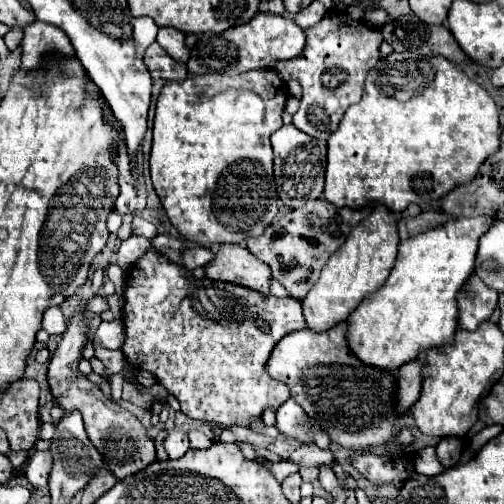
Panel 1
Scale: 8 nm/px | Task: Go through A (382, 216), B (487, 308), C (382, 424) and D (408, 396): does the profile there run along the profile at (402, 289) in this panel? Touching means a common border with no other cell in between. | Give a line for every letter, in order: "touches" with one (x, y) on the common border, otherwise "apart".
A: touches (380, 286)
B: touches (456, 298)
C: touches (359, 357)
D: touches (406, 362)

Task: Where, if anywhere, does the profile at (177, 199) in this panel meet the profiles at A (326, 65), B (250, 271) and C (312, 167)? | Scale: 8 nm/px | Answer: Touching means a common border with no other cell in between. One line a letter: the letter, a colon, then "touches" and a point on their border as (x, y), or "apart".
A: touches (279, 74)
B: touches (230, 243)
C: touches (273, 166)

